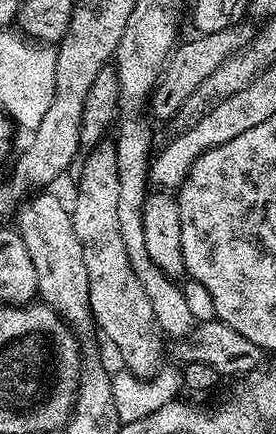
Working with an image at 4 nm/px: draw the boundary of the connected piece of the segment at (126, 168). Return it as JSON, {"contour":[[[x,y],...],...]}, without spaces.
{"contour":[[[134,120],[118,136],[118,141],[113,145],[116,150],[116,166],[118,167],[118,193],[116,194],[116,222],[120,222],[120,238],[124,242],[124,250],[128,254],[128,262],[140,278],[140,286],[144,286],[144,294],[148,294],[148,302],[152,302],[154,317],[159,329],[167,337],[189,337],[196,327],[192,310],[188,310],[186,293],[181,287],[177,288],[175,281],[166,276],[148,258],[148,249],[144,247],[144,218],[142,207],[146,204],[148,195],[148,177],[150,174],[150,128],[140,121]]]}

